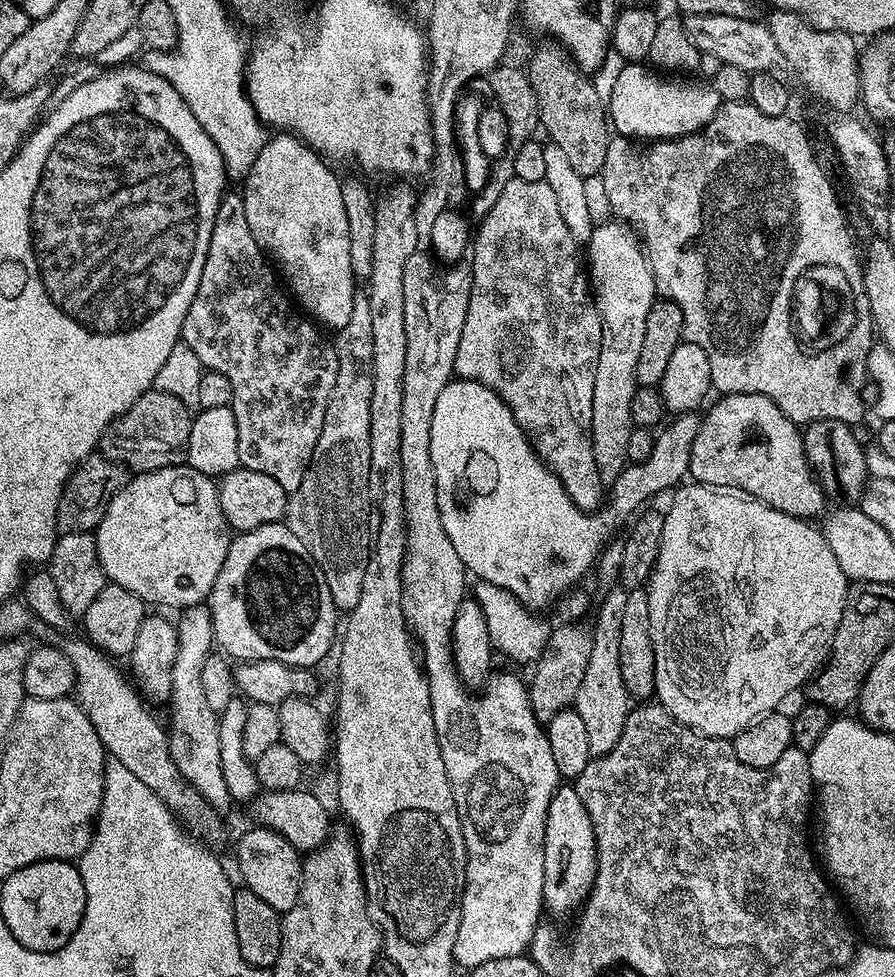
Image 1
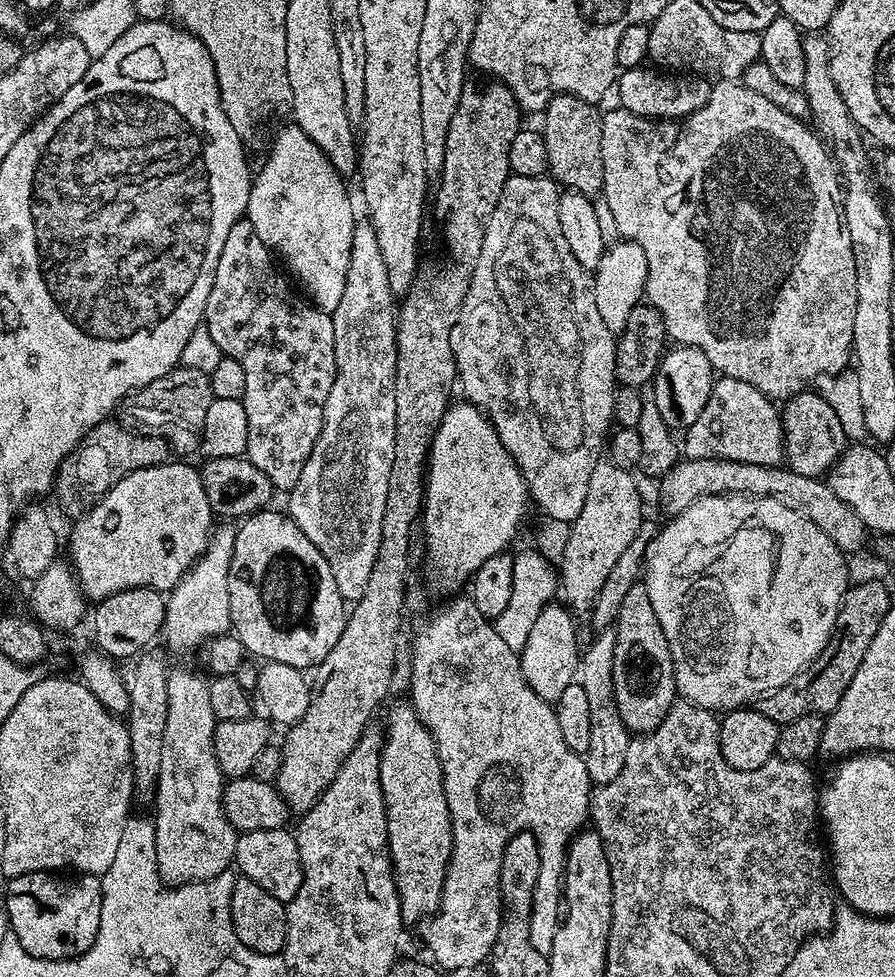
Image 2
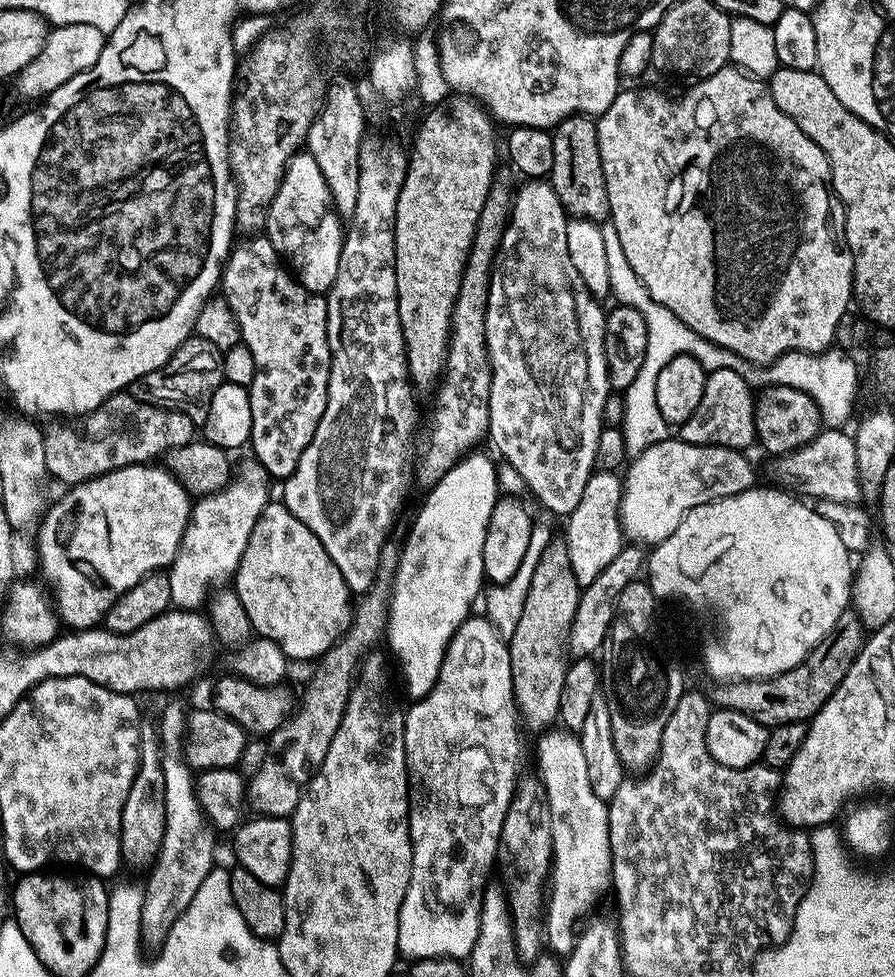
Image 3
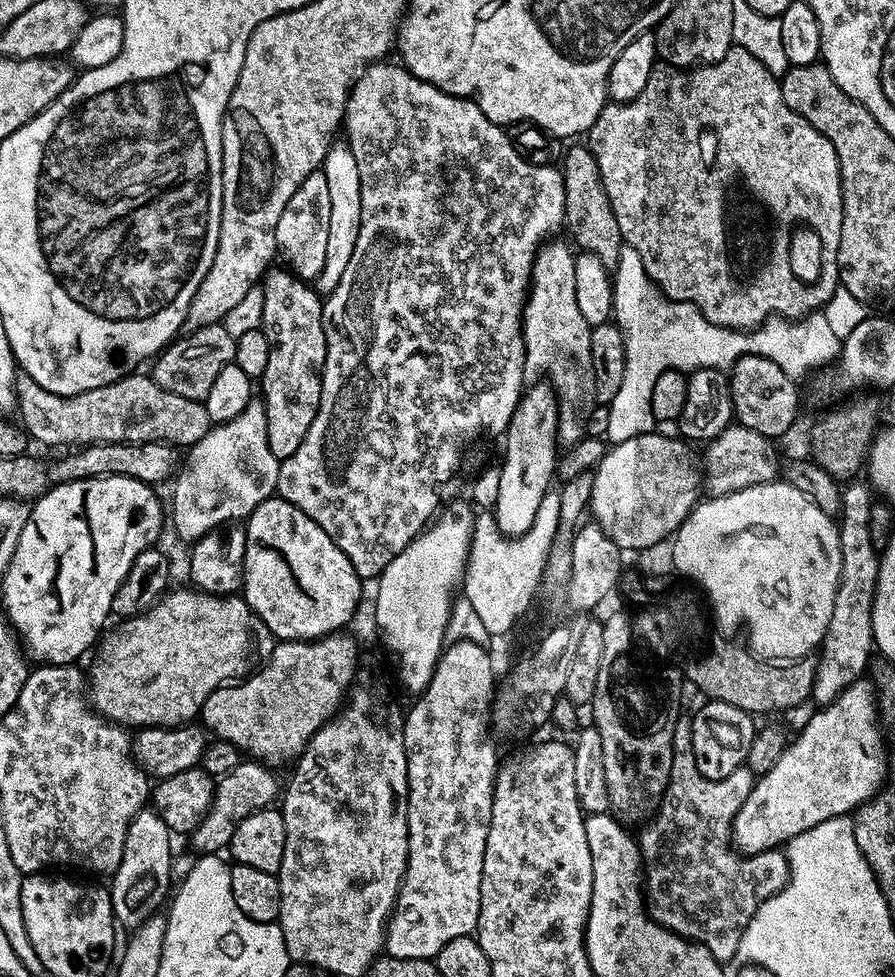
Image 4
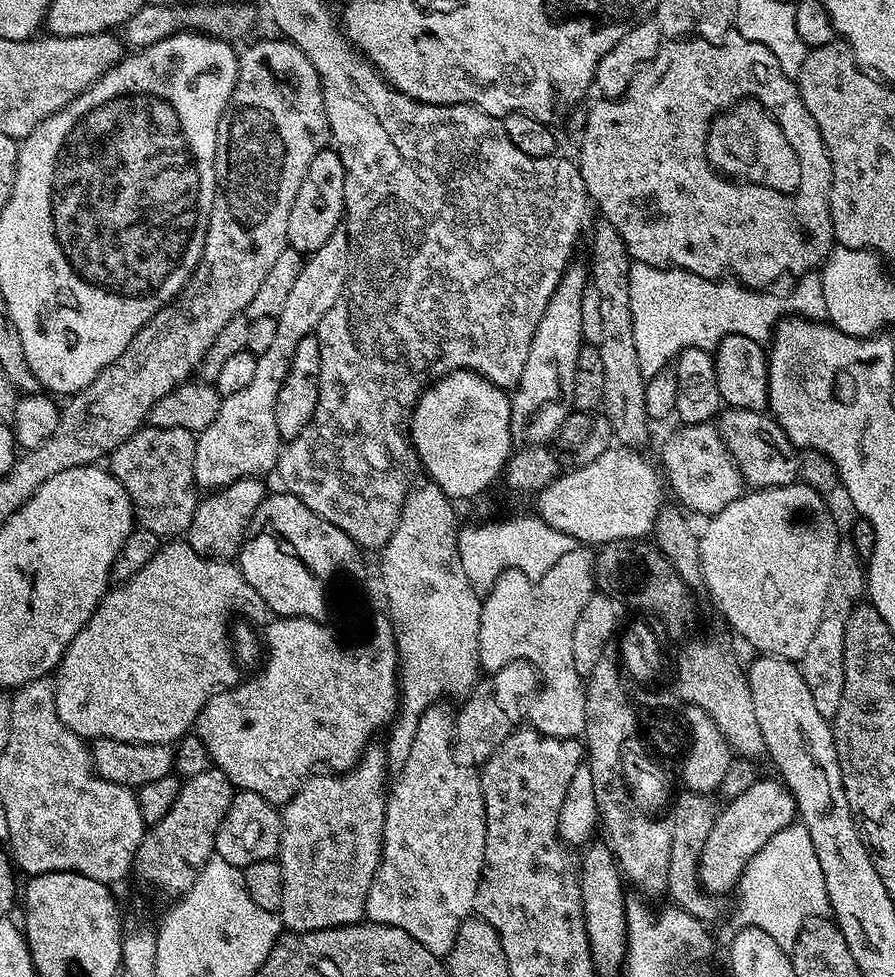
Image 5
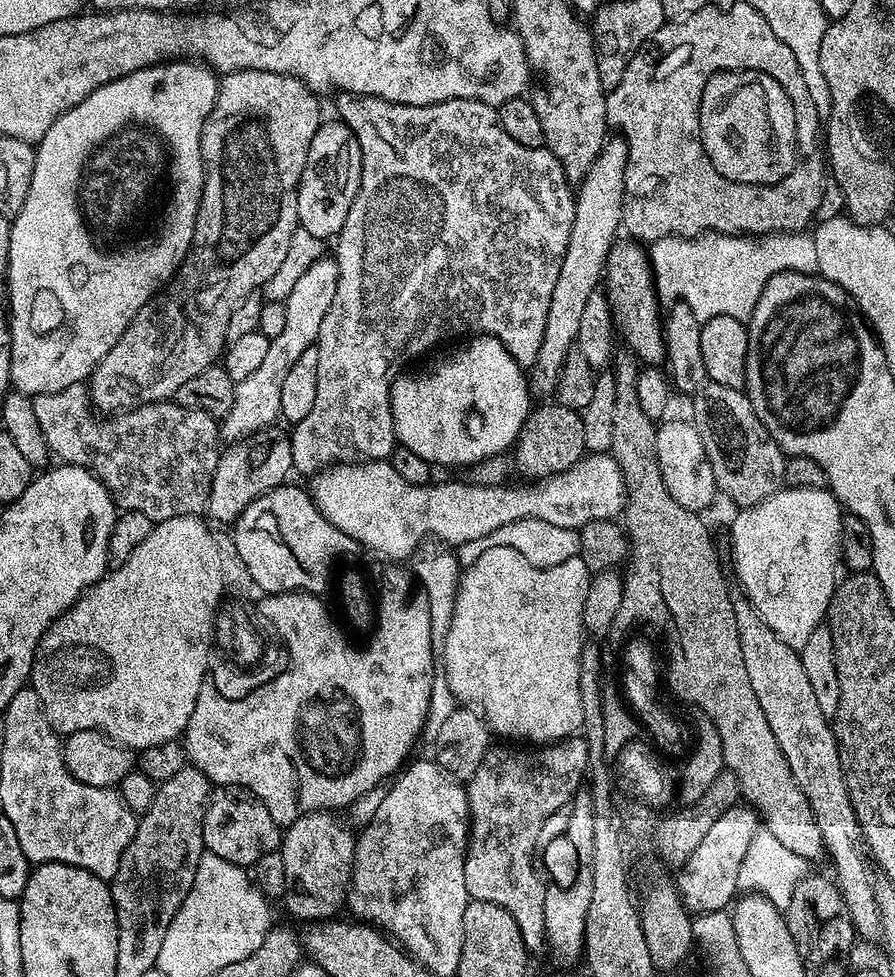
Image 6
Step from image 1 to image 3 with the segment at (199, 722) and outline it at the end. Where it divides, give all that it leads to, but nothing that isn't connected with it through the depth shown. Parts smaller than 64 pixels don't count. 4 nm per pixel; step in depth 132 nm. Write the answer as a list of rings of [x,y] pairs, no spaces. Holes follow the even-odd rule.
[[[255,458],[247,459],[238,464],[224,488],[209,496],[199,497],[193,503],[192,517],[188,519],[180,551],[166,572],[170,578],[170,598],[177,609],[199,609],[209,599],[210,589],[224,582],[219,580],[227,576],[228,579],[235,577],[240,567],[240,559],[246,550],[246,542],[250,542],[256,520],[270,502],[268,471]],[[168,708],[160,716],[162,761],[165,772],[165,837],[161,850],[151,865],[148,885],[142,889],[142,903],[138,908],[140,939],[153,950],[159,949],[170,934],[176,919],[190,906],[198,886],[212,873],[216,856],[216,836],[211,824],[204,819],[204,811],[196,801],[193,769],[189,768],[178,747],[186,734],[185,709]]]

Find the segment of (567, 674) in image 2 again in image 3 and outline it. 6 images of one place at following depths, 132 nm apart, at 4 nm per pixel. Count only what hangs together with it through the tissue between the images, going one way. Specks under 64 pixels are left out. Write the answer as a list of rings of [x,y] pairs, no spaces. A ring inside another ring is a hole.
[[[560,538],[541,548],[520,620],[506,642],[519,723],[537,734],[549,731],[560,714],[562,686],[567,672],[565,661],[560,661],[561,648],[563,650],[567,643],[581,591],[570,562],[567,541]]]

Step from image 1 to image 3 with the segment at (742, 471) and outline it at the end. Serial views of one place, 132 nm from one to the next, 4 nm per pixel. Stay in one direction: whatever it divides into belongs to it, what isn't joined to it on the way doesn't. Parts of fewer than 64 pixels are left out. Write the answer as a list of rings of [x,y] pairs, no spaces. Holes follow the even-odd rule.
[[[713,368],[708,372],[706,390],[698,410],[690,414],[685,424],[679,425],[679,439],[691,444],[721,444],[723,448],[748,450],[756,440],[756,424],[752,420],[754,411],[754,392],[743,378],[734,370]]]

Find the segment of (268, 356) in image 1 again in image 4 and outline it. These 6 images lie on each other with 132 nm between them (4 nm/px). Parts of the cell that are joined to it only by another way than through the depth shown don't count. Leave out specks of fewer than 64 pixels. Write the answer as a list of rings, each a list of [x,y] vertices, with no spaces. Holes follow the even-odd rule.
[[[273,267],[263,277],[264,290],[264,322],[262,331],[270,342],[270,362],[266,362],[266,370],[262,377],[264,383],[264,409],[266,410],[266,434],[270,438],[270,451],[280,461],[290,458],[298,446],[306,438],[306,430],[310,430],[310,422],[318,414],[318,406],[322,398],[324,385],[324,363],[326,362],[326,334],[324,333],[324,300],[311,283],[283,267]]]

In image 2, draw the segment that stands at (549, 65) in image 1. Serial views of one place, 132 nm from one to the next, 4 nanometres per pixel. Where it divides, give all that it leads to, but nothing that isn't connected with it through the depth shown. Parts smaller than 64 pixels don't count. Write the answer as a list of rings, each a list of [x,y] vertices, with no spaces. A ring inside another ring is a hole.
[[[562,92],[552,97],[552,101],[544,107],[542,119],[544,119],[544,128],[542,127],[542,135],[546,142],[546,154],[548,155],[548,172],[553,180],[561,189],[571,190],[573,192],[581,192],[583,196],[596,198],[604,191],[604,167],[602,166],[602,126],[600,125],[601,109],[597,105],[586,102],[582,98],[570,95],[569,92]]]

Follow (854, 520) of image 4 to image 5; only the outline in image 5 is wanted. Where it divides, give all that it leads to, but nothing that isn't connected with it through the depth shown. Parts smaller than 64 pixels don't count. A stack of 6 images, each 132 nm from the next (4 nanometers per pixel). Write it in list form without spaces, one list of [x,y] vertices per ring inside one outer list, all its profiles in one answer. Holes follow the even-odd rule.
[[[844,538],[837,543],[834,554],[834,566],[830,570],[830,586],[826,594],[826,606],[822,610],[822,622],[806,646],[806,654],[798,661],[798,667],[806,687],[810,689],[810,698],[814,698],[814,707],[818,714],[831,718],[838,714],[842,702],[844,685],[844,620],[850,618],[852,609],[861,603],[866,592],[866,564],[860,559],[858,550],[854,550],[851,539]]]

